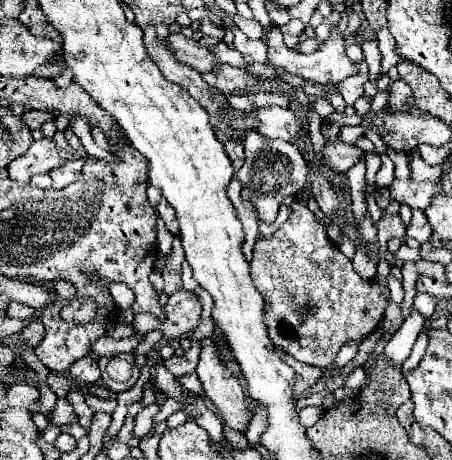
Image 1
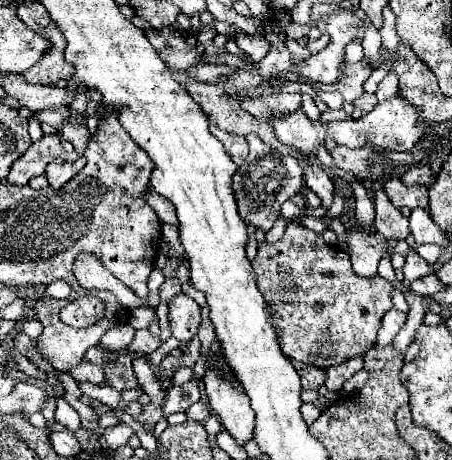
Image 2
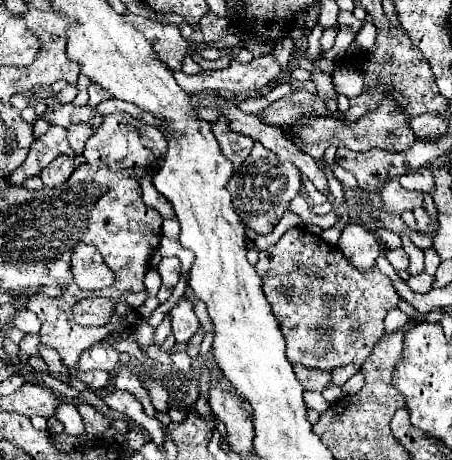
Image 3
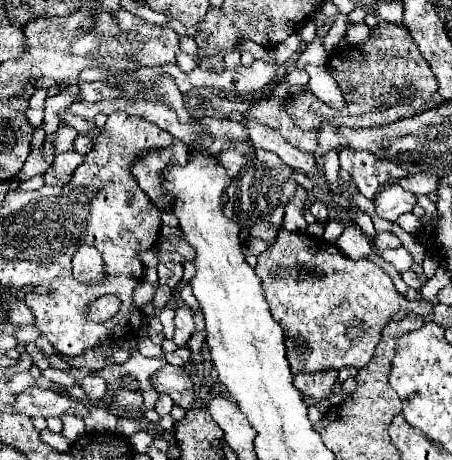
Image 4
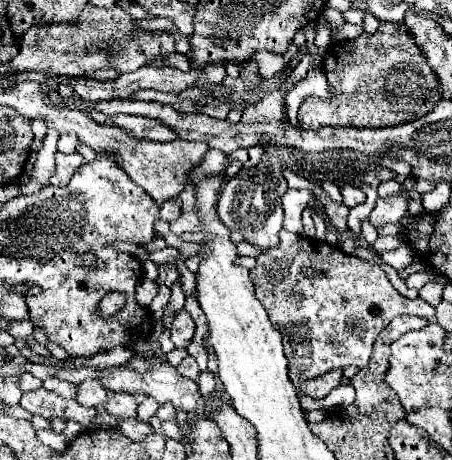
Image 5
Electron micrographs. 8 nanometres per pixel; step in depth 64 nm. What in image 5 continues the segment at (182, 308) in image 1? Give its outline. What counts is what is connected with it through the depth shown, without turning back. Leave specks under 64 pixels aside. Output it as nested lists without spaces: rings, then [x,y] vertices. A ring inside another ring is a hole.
[[[180,310],[172,322],[170,340],[176,344],[176,348],[188,348],[192,336],[194,336],[194,320],[188,316],[188,312]]]

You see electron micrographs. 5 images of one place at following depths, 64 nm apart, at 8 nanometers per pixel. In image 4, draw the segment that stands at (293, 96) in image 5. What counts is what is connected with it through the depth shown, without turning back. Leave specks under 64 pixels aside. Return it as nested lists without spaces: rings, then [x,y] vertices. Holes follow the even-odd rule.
[[[306,66],[306,72],[310,76],[308,84],[306,84],[306,92],[310,94],[316,94],[320,100],[325,102],[332,108],[342,109],[345,104],[345,100],[338,88],[336,82],[332,82],[334,78],[330,76],[328,68],[326,66]]]

